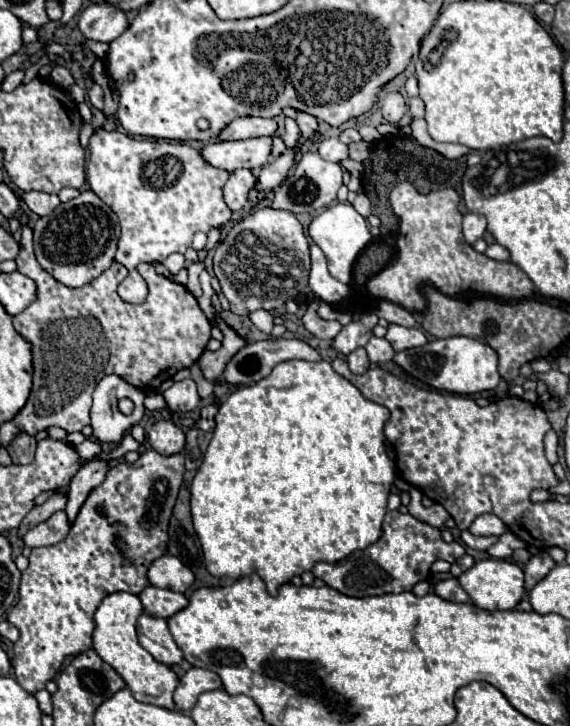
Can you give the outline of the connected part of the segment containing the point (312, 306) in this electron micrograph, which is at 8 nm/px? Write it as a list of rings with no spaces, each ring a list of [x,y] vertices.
[[[313,296],[311,300],[309,300],[309,304],[307,304],[307,310],[305,310],[305,314],[303,314],[303,326],[305,326],[305,330],[307,332],[311,332],[313,336],[317,336],[317,338],[325,338],[325,340],[331,340],[331,338],[335,338],[335,334],[343,328],[337,320],[323,320],[323,318],[319,318],[319,314],[317,314],[317,308],[319,308],[319,304],[321,304],[321,300],[317,298],[317,296]]]

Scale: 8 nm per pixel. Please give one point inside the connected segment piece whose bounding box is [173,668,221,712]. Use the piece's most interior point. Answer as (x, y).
(196, 681)

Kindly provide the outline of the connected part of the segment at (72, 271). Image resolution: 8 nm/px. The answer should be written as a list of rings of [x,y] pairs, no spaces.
[[[83,190],[77,198],[59,204],[49,216],[43,216],[33,226],[37,262],[57,282],[77,288],[97,278],[115,258],[119,240],[117,214],[93,192]]]

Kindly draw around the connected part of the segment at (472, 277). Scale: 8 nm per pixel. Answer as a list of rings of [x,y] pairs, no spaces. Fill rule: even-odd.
[[[401,182],[391,190],[391,208],[399,218],[397,256],[379,272],[367,280],[367,290],[375,298],[395,302],[411,312],[425,312],[427,300],[421,288],[431,284],[447,296],[455,296],[465,290],[475,290],[495,298],[523,300],[533,296],[533,282],[523,270],[511,262],[497,262],[485,254],[475,252],[461,234],[459,194],[453,188],[421,194],[411,182]]]

